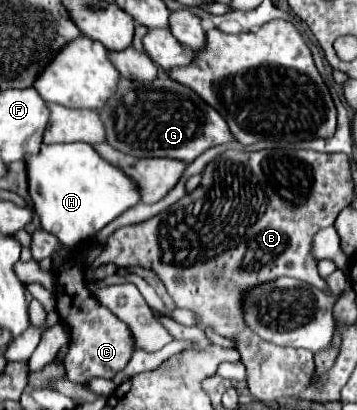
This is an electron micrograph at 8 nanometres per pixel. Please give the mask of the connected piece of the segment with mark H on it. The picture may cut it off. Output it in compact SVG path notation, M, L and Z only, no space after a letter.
M82 142L50 144L50 146L42 144L40 150L32 156L26 156L24 162L26 162L28 194L32 200L32 208L34 208L36 216L40 218L42 228L46 228L46 232L54 234L66 250L72 248L74 244L90 238L92 234L100 232L108 222L112 222L124 210L128 210L130 206L140 202L138 186L126 174L122 174L120 168L116 168L110 162L106 162L104 158L100 158L98 152L90 144L82 144Z

